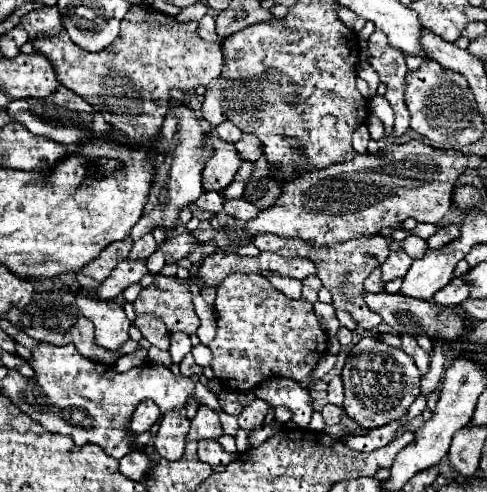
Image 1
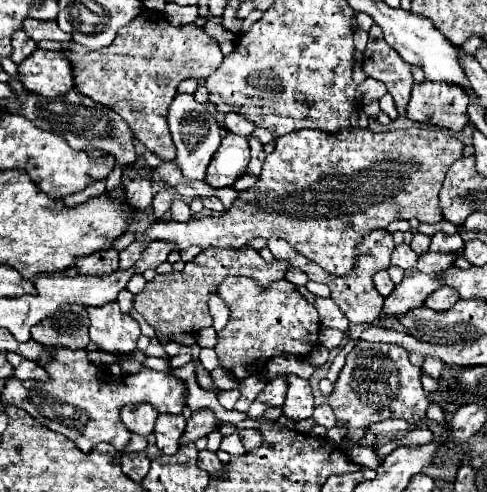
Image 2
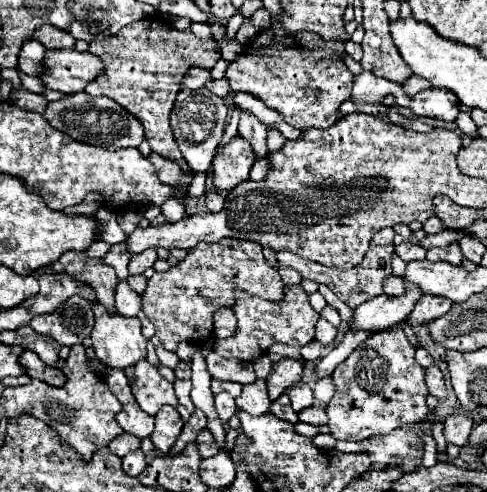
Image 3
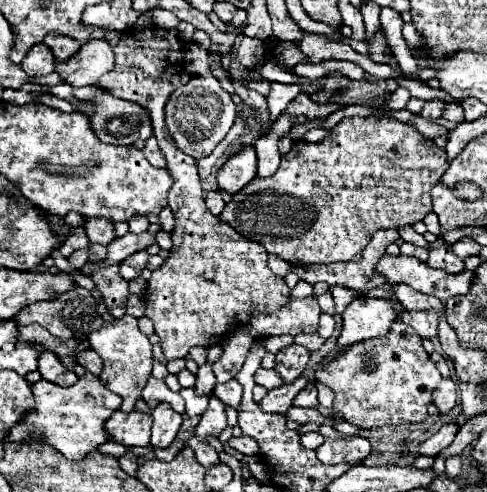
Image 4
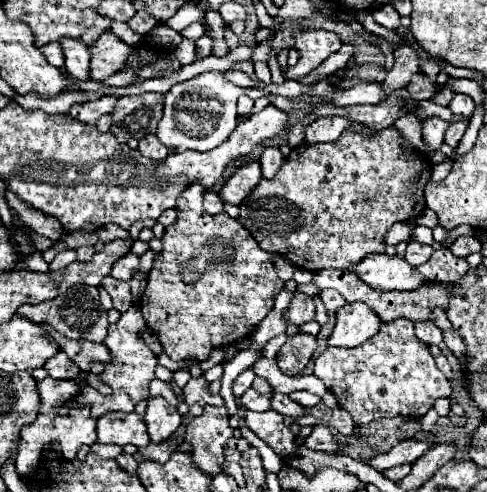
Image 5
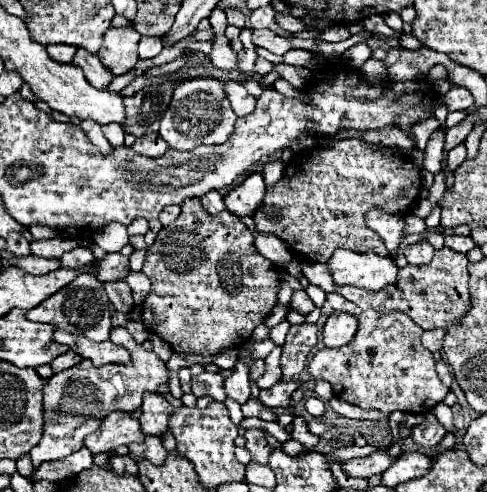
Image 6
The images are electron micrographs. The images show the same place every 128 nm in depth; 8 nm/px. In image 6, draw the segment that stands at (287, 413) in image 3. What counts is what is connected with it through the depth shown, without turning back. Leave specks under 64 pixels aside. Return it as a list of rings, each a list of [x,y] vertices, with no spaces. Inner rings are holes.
[[[266,338],[266,340],[262,340],[262,342],[252,342],[252,356],[254,356],[254,360],[266,358],[266,356],[272,352],[274,346],[276,346],[276,344],[274,344],[270,338]],[[238,362],[232,376],[228,376],[224,380],[224,386],[226,386],[228,398],[234,398],[240,404],[248,402],[248,398],[250,398],[250,370],[248,370],[248,366]]]

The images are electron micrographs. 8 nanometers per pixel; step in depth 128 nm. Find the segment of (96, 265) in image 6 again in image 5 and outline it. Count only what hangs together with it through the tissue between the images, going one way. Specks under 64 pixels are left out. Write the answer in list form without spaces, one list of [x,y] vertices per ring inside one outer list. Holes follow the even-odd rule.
[[[126,254],[120,260],[116,260],[116,264],[110,270],[110,276],[118,280],[130,280],[136,272],[138,272],[138,256]]]

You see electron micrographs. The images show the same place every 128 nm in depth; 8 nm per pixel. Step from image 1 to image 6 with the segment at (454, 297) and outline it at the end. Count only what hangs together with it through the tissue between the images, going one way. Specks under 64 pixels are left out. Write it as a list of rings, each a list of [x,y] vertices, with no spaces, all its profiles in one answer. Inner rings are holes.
[[[428,330],[422,334],[422,346],[430,352],[442,352],[442,340],[444,340],[444,330]]]

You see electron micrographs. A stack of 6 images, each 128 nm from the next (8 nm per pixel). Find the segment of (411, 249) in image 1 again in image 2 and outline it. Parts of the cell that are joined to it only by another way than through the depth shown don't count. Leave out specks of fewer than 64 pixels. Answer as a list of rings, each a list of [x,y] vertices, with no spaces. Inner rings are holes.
[[[416,234],[410,246],[412,246],[412,250],[414,250],[416,254],[424,254],[424,252],[428,252],[428,246],[430,246],[430,236],[426,236],[426,234]]]

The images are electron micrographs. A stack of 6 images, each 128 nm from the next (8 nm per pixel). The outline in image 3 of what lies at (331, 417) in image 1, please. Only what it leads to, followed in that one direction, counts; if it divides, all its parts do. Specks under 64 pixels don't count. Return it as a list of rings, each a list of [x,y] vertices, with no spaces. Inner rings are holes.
[[[310,406],[310,408],[304,408],[302,412],[298,412],[298,420],[314,424],[314,426],[328,424],[328,416],[326,416],[324,408],[318,408],[318,406]]]

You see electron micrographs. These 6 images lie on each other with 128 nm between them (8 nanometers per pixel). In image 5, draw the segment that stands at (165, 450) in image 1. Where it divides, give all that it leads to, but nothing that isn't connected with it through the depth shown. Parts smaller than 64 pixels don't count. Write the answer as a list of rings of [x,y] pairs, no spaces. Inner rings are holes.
[[[160,396],[148,398],[144,420],[148,426],[148,436],[156,444],[168,440],[172,432],[182,424],[182,416],[178,414],[178,410]]]

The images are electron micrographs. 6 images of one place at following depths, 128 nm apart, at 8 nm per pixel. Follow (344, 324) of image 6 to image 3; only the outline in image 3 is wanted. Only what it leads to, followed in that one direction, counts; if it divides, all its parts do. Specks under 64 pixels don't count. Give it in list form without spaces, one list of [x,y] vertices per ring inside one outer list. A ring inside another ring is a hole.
[[[410,282],[406,284],[404,296],[376,296],[372,300],[366,300],[366,304],[360,304],[354,310],[354,318],[350,324],[350,330],[364,330],[364,332],[380,332],[392,326],[398,326],[406,320],[406,316],[412,312],[414,304],[422,296],[422,290]]]

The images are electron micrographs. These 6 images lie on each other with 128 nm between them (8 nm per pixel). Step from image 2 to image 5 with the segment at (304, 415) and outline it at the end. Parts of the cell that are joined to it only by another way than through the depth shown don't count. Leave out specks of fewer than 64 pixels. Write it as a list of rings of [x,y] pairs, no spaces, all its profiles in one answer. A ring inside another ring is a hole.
[[[292,392],[290,398],[303,407],[313,407],[320,402],[320,398],[314,396],[314,394],[310,394],[310,392]]]

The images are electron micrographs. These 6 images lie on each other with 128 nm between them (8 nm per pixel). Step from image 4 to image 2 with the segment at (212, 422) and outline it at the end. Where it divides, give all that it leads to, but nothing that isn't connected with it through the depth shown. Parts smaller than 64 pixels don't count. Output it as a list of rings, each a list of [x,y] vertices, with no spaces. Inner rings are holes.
[[[226,390],[226,392],[220,392],[220,394],[218,394],[218,400],[220,400],[220,404],[222,404],[226,410],[232,410],[234,404],[236,404],[236,400],[238,400],[238,396],[240,396],[238,390]]]

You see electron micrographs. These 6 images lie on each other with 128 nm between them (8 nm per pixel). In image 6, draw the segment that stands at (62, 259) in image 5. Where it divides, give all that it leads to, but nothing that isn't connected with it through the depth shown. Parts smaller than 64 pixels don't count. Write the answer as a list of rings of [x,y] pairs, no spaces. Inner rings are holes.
[[[10,254],[10,262],[14,266],[20,266],[22,270],[28,270],[30,274],[48,274],[52,270],[58,270],[58,260],[48,260],[48,258],[38,258],[38,256],[16,256]]]

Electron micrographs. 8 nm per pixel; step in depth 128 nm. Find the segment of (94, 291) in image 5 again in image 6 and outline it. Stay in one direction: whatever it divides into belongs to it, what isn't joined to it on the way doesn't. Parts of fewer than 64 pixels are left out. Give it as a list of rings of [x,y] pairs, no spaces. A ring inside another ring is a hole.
[[[80,272],[76,276],[76,280],[72,280],[72,284],[68,284],[68,288],[62,288],[60,292],[56,292],[56,296],[50,296],[48,300],[44,300],[44,304],[38,304],[36,308],[28,310],[28,320],[32,322],[50,322],[54,326],[58,326],[60,330],[66,330],[70,334],[82,334],[94,342],[104,342],[110,336],[110,300],[106,296],[104,284],[100,280],[96,280],[92,274],[84,274]]]

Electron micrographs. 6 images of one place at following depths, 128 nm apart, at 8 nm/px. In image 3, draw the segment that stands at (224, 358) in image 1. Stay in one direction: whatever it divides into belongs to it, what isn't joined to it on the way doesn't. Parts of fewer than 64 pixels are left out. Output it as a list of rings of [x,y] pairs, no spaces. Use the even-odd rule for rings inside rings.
[[[300,284],[286,286],[284,294],[286,294],[284,300],[268,302],[268,300],[248,296],[240,290],[236,290],[234,314],[238,318],[238,330],[232,338],[216,340],[212,350],[224,358],[238,358],[244,362],[252,362],[252,360],[256,360],[258,354],[264,354],[274,342],[304,346],[310,340],[314,340],[314,326],[316,326],[320,314],[308,304],[308,294],[302,290]]]

